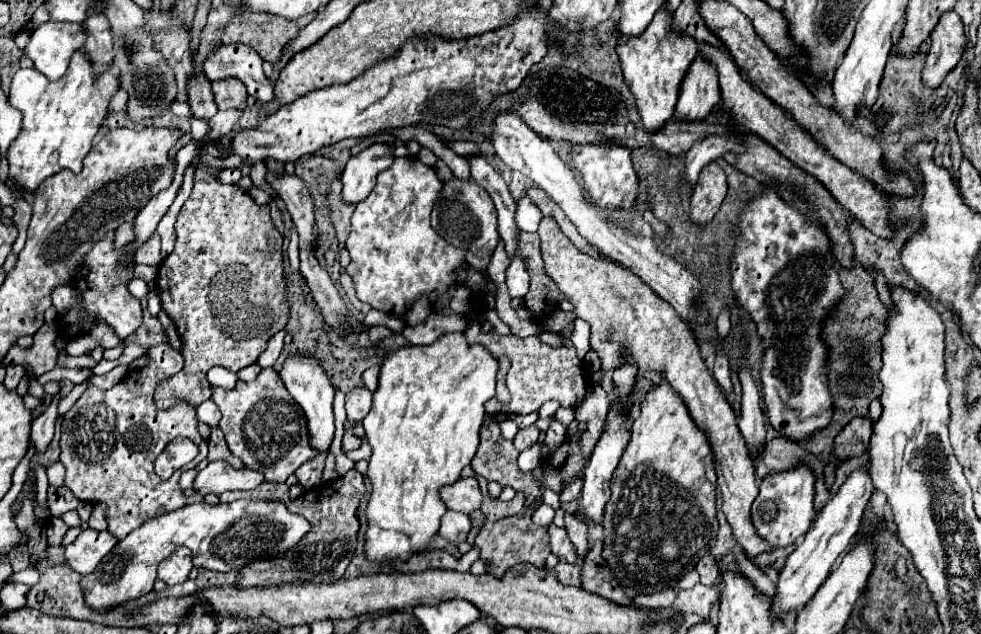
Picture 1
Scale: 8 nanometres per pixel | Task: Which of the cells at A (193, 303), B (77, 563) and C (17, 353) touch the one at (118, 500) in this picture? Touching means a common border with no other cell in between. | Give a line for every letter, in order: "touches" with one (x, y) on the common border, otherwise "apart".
A: touches (169, 378)
B: touches (113, 534)
C: apart

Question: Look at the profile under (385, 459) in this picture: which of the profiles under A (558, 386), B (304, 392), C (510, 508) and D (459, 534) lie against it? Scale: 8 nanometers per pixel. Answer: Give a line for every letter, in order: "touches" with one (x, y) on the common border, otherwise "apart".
A: touches (479, 344)
B: apart
C: touches (463, 468)
D: touches (440, 521)

